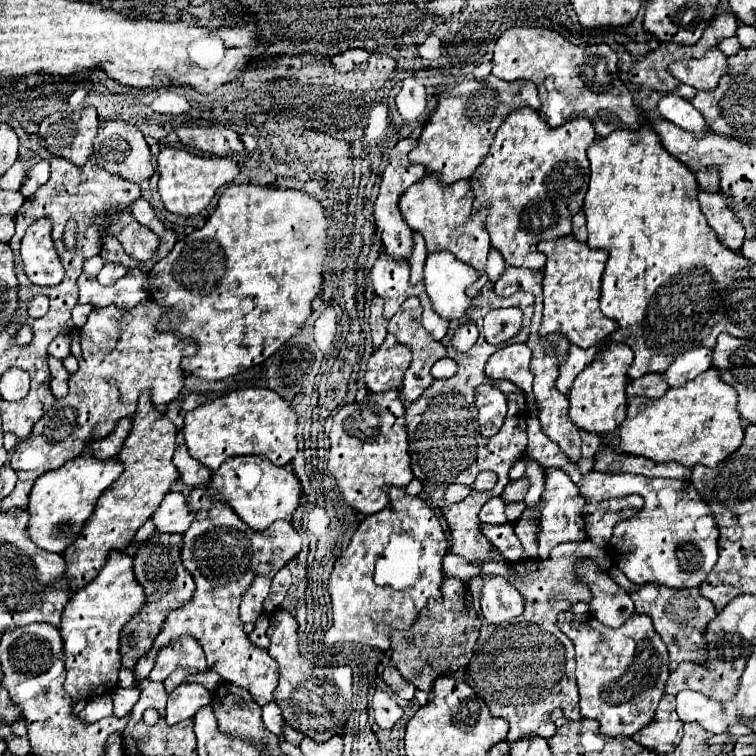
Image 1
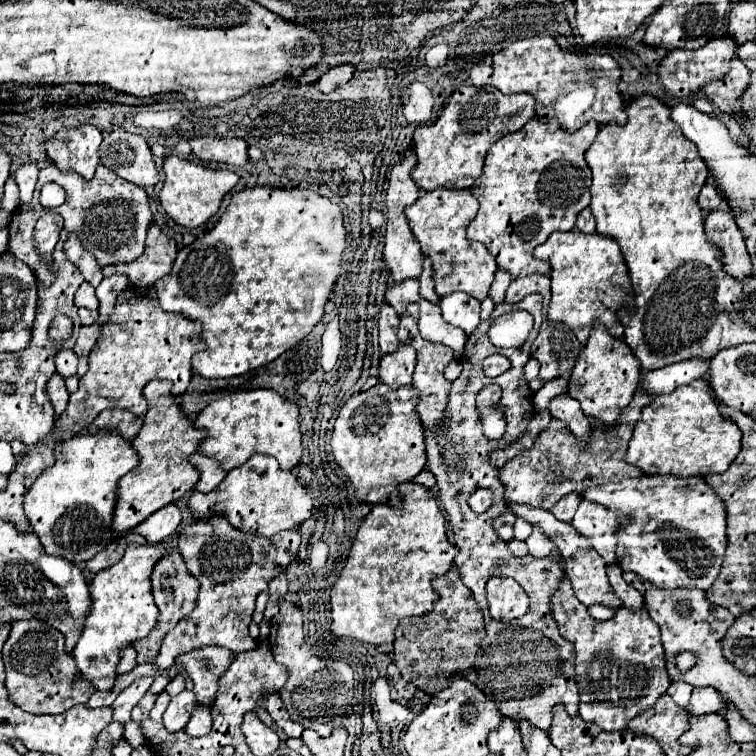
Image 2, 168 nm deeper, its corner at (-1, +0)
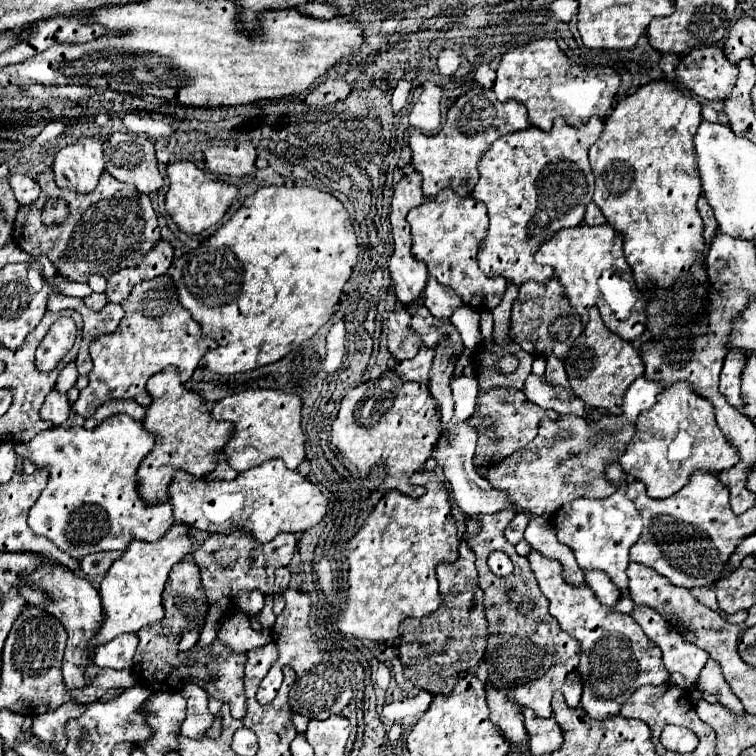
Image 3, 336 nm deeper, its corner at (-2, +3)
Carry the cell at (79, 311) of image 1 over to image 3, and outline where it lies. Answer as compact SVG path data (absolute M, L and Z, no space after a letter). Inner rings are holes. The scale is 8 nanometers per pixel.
M91 294L91 296L87 296L83 302L85 302L87 308L91 308L91 310L97 312L97 310L101 310L101 308L107 304L107 296L105 296L105 294Z

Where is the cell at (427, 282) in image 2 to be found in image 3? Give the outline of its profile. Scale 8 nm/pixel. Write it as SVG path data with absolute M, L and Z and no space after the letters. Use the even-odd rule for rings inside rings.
M429 278L427 288L423 292L423 304L435 318L449 318L457 308L463 306L461 296L451 288L437 284L437 280Z

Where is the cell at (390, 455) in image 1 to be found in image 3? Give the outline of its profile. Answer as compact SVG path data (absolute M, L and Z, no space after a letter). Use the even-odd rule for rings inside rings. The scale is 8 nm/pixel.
M393 370L349 390L331 424L333 446L357 466L361 480L369 490L385 492L383 488L401 488L401 492L409 496L421 496L425 492L423 488L413 486L409 478L423 468L439 434L439 410L427 384L405 382Z

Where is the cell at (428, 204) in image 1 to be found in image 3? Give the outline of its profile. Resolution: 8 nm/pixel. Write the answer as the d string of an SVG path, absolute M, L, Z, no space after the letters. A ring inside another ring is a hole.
M443 188L437 198L425 200L421 206L407 214L413 234L413 256L427 264L429 274L463 298L465 304L473 306L477 312L491 312L503 300L507 290L507 280L493 280L479 270L477 254L489 228L485 204L473 200L471 196L457 196L453 190Z

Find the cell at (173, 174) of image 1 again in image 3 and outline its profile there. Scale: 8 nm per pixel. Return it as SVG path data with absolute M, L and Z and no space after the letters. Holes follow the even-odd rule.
M193 162L169 164L167 176L169 176L169 192L165 198L165 210L179 226L179 230L185 234L201 234L203 230L215 226L225 216L225 212L229 210L229 206L237 196L237 186L209 178Z

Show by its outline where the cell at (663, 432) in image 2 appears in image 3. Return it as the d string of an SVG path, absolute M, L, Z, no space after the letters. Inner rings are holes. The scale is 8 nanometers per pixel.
M677 382L665 388L657 396L657 404L651 410L641 412L633 440L627 444L619 464L635 480L647 486L647 494L653 498L669 498L681 486L687 484L689 476L703 468L707 472L721 472L737 464L737 454L715 424L715 412L709 400L697 396L689 384Z

